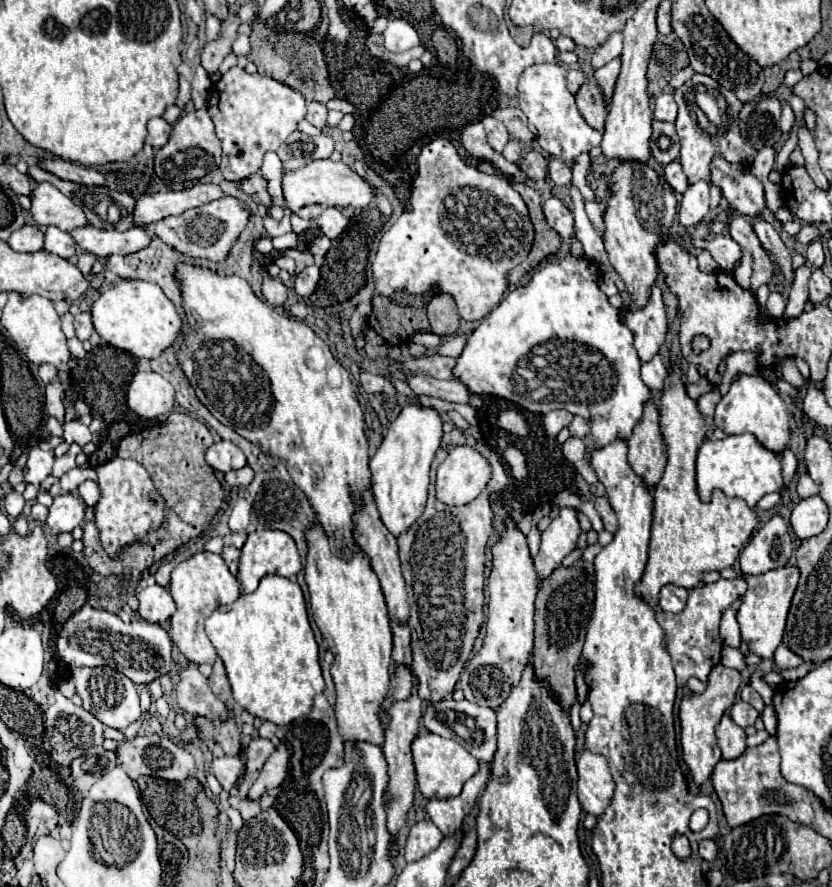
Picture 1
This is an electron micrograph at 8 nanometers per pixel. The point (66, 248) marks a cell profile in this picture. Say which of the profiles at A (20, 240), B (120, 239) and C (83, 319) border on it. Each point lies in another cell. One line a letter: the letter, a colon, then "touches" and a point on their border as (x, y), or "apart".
A: touches (43, 238)
B: touches (74, 241)
C: apart

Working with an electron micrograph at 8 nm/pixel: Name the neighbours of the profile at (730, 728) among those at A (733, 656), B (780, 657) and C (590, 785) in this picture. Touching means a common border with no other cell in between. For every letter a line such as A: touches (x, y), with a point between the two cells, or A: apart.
A: apart
B: apart
C: apart

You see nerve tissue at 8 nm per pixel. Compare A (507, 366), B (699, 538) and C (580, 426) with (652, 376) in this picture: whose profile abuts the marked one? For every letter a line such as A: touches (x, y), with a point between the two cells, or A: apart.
A: touches (643, 381)
B: touches (663, 382)
C: apart

